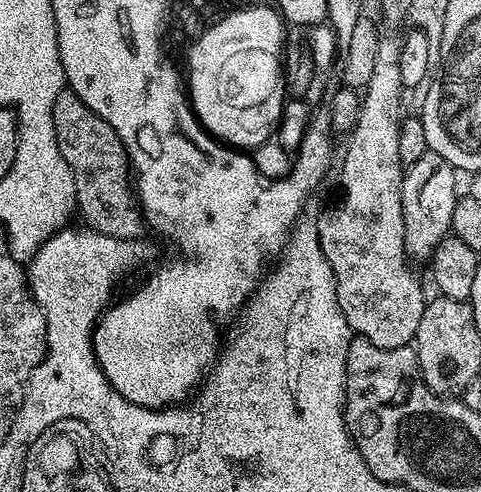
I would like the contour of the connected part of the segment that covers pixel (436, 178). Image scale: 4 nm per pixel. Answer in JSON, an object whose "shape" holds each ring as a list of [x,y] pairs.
{"shape":[[[428,151],[418,161],[407,164],[402,181],[402,217],[404,218],[404,248],[413,260],[431,260],[436,246],[451,232],[458,172],[438,153]]]}

